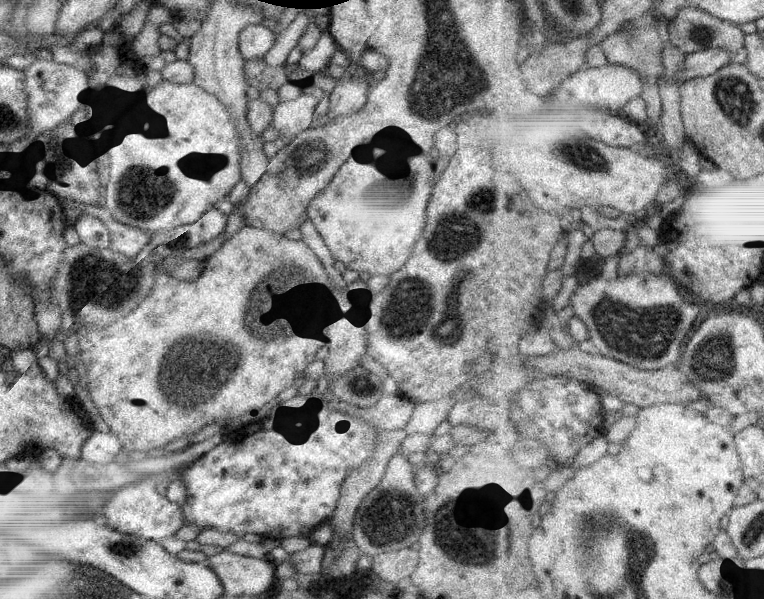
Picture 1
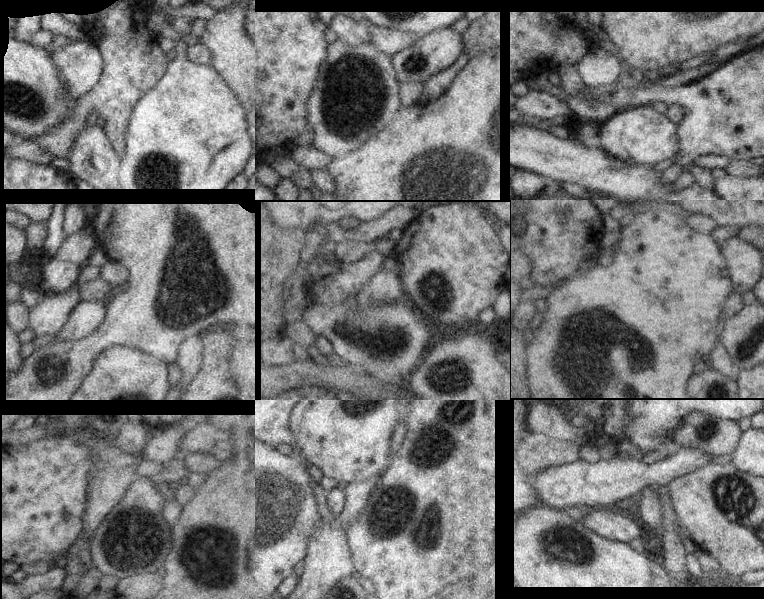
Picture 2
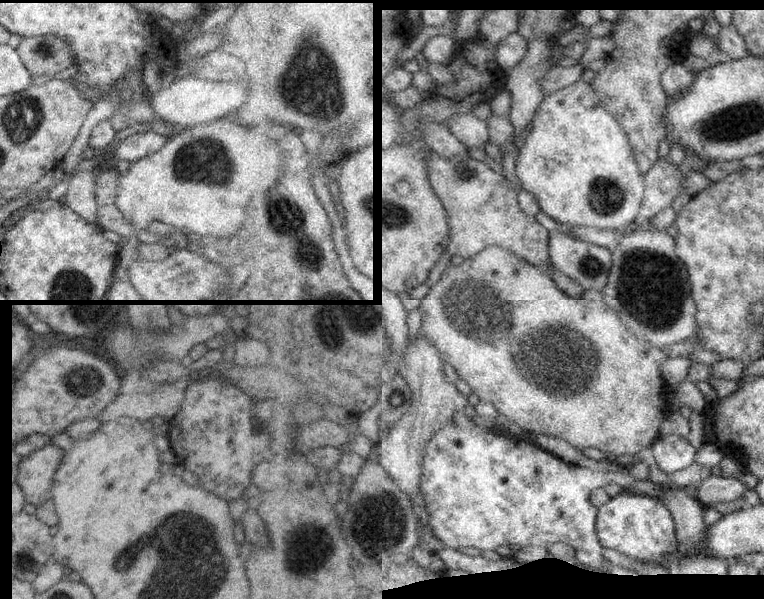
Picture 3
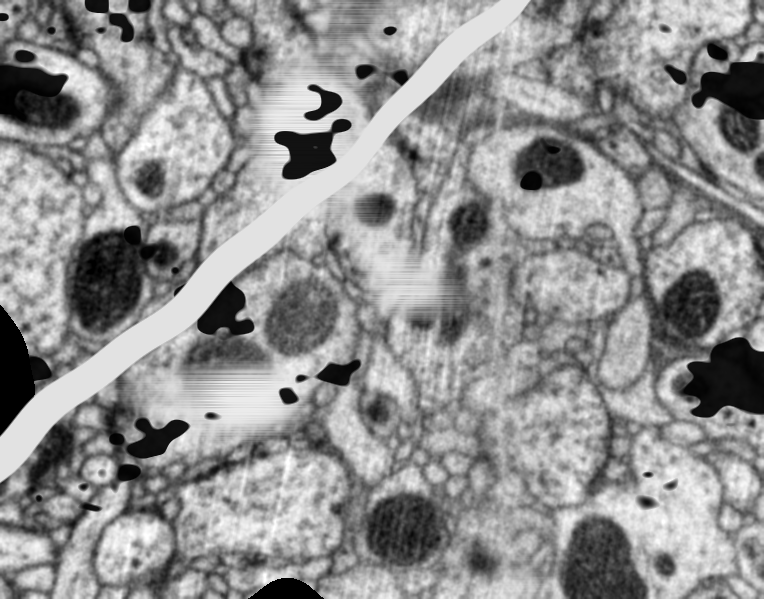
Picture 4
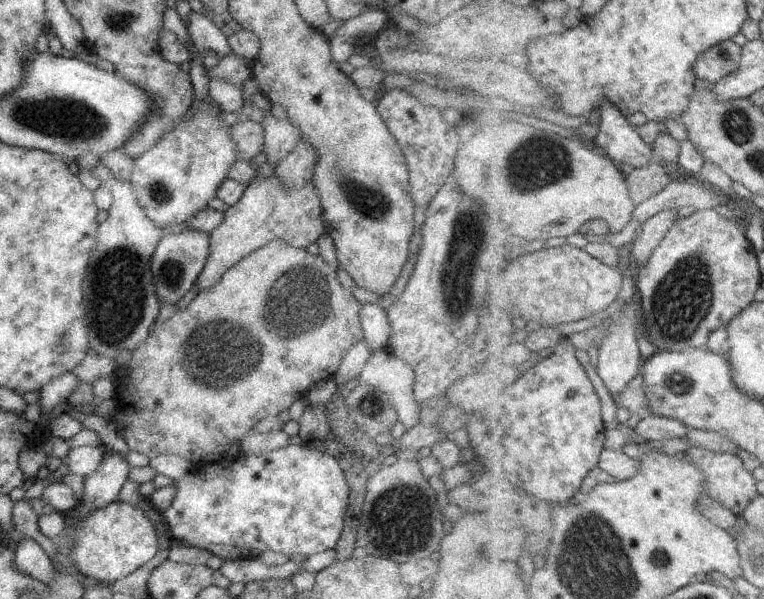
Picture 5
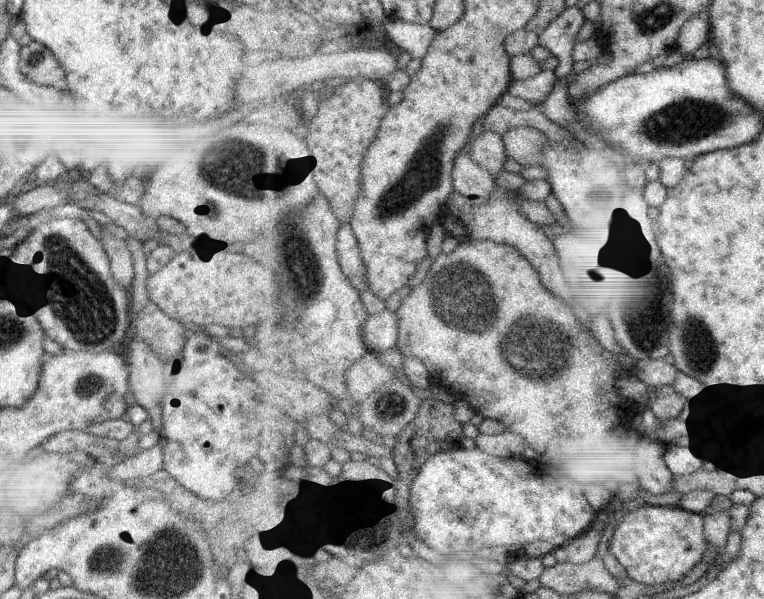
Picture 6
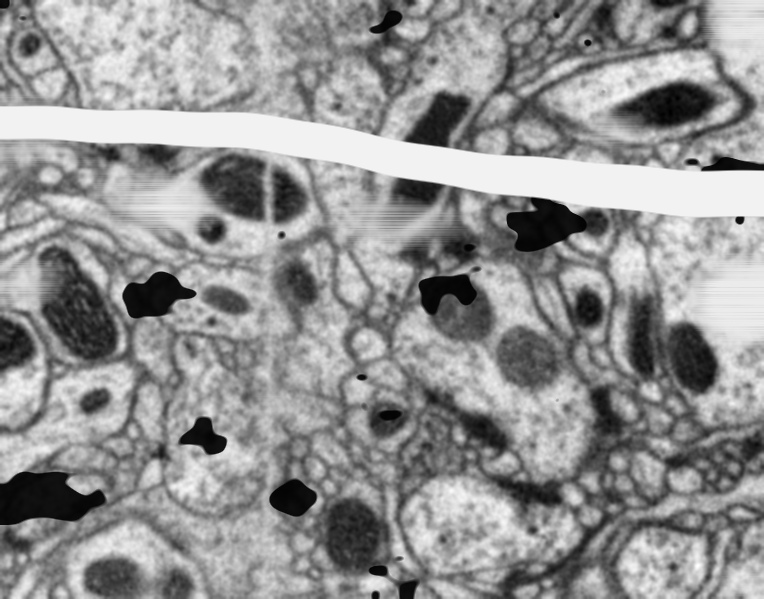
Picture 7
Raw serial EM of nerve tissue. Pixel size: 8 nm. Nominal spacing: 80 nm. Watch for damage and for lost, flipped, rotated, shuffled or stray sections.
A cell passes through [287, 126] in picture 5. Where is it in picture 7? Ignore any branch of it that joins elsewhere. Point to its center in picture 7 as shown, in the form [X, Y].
[493, 145]

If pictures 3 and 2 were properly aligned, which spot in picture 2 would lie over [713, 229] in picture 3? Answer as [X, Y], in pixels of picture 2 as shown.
[293, 32]

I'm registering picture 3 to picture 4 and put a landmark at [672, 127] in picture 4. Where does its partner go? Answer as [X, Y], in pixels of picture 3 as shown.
[87, 125]

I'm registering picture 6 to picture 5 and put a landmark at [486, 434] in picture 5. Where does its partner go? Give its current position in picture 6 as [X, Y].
[277, 434]

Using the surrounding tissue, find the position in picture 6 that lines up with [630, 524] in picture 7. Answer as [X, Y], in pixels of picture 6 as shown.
[632, 504]

